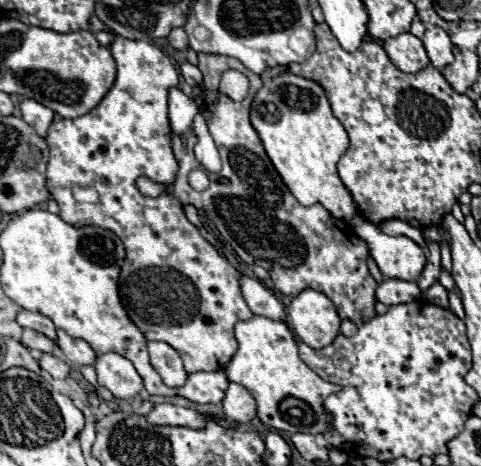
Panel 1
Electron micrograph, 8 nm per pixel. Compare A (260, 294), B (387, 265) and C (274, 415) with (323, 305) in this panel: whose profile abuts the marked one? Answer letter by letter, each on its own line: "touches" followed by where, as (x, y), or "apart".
A: touches (285, 314)
B: apart
C: touches (292, 329)

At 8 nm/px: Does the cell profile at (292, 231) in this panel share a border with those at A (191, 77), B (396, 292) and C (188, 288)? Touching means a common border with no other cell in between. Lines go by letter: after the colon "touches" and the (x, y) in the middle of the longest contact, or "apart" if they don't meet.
A: touches (202, 74)
B: touches (375, 292)
C: touches (175, 196)

